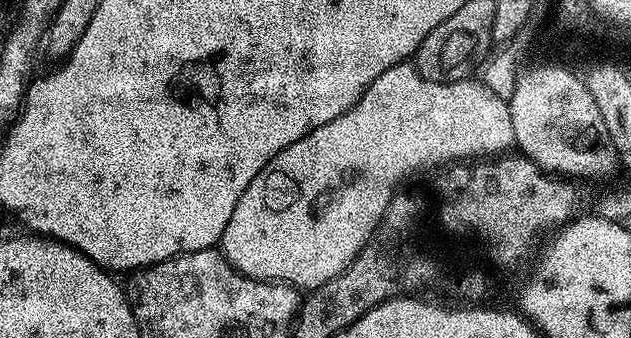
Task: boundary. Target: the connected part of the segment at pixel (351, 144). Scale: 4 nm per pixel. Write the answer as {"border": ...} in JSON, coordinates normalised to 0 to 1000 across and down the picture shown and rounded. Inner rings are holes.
{"border":[[[656,186],[631,189],[610,207],[610,219],[604,219],[604,231],[597,231],[597,243],[591,243],[567,302],[547,337],[540,337],[540,349],[528,349],[525,361],[515,361],[515,373],[502,373],[502,385],[483,396],[483,408],[452,432],[445,456],[429,464],[426,491],[420,491],[420,503],[407,515],[407,527],[401,527],[401,538],[395,538],[395,550],[382,574],[382,589],[369,621],[369,645],[363,645],[363,669],[357,669],[357,692],[350,713],[350,754],[366,790],[374,793],[379,808],[393,817],[398,828],[418,828],[423,840],[460,840],[469,858],[507,852],[515,834],[534,822],[534,811],[545,805],[559,775],[559,763],[566,763],[569,746],[582,722],[590,719],[597,669],[615,636],[613,612],[621,612],[621,583],[634,553],[631,544],[656,497],[670,497],[675,485],[704,482],[702,488],[707,488],[710,479],[734,479],[742,467],[764,464],[767,456],[794,456],[815,426],[810,311],[805,299],[791,290],[788,278],[781,278],[780,266],[772,263],[764,234],[742,231],[716,249],[680,243],[680,231],[669,225]]]}

